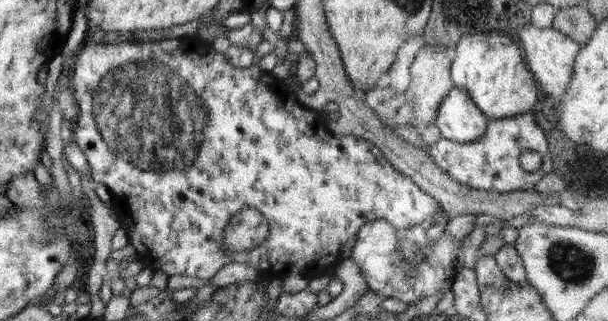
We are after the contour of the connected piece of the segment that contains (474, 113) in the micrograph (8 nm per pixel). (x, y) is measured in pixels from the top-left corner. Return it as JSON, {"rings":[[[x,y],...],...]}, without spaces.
{"rings":[[[453,86],[440,102],[435,125],[441,137],[466,143],[481,138],[487,130],[488,118],[473,102],[466,90]]]}

